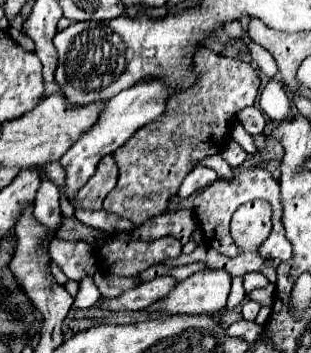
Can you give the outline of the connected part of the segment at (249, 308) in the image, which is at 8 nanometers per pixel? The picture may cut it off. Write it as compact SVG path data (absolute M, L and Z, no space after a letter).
M250 299L242 301L242 317L246 321L254 321L256 315L258 315L258 311L260 311L260 305L256 301L250 301Z

